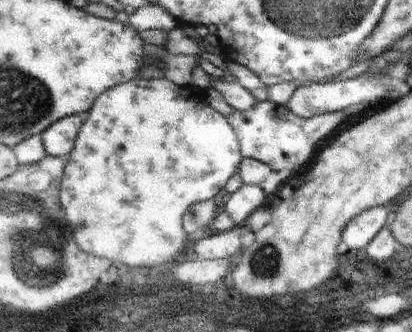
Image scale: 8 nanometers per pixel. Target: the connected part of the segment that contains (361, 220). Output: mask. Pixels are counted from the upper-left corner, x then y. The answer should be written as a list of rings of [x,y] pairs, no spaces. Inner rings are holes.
[[[374,207],[362,211],[358,217],[354,217],[342,231],[342,241],[350,249],[365,249],[376,237],[376,234],[386,226],[388,209],[386,207]]]

